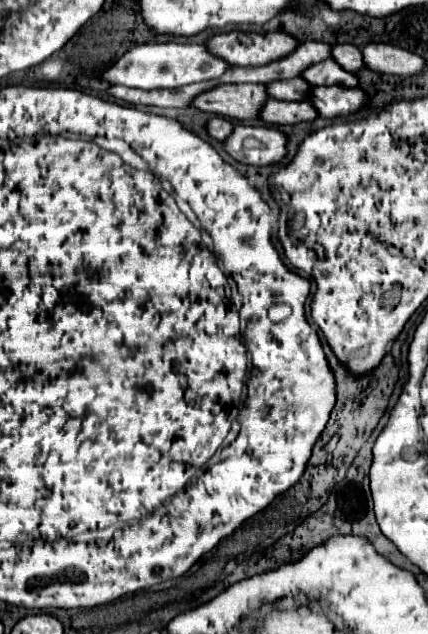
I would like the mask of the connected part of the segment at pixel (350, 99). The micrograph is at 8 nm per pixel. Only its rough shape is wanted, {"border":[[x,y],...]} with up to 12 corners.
{"border":[[311,87],[319,117],[359,111],[367,95],[355,87]]}

